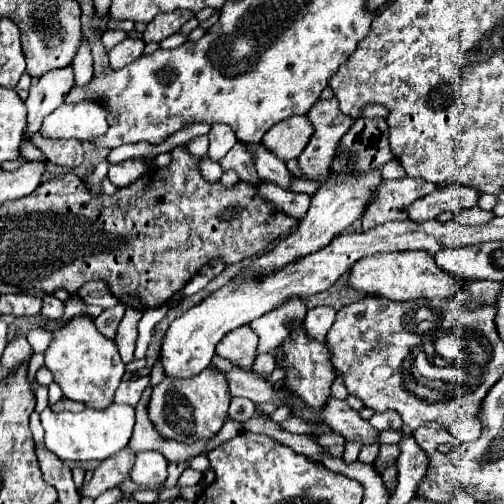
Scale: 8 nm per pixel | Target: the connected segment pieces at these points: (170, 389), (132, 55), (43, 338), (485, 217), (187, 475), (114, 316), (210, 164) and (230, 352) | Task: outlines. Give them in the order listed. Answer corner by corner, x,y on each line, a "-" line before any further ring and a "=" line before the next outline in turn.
211,364
209,368
205,368
205,372
199,372
197,376
185,380
171,380
169,376
165,376
163,382
153,388
149,418
161,432
161,436
191,444
197,438
211,438
221,430
227,420
229,402
231,394
229,386
225,384
225,376
221,376
221,372
217,372
217,366
=
125,38
121,44
117,44
111,52
109,52
109,62
113,70
119,70
123,66
127,66
129,62
137,60
143,54
145,42
137,40
137,38
=
31,330
27,340
29,340
29,344
33,346
35,352
45,352
49,342
51,342
51,332
47,332
47,330
=
475,206
475,208
467,208
467,210
459,212
455,218
457,218
457,222
461,222
465,226
471,226
471,224
487,224
489,220
495,218
495,214
487,212
487,210
481,210
479,206
=
185,470
181,476
179,476
179,486
195,486
195,484
199,484
201,482
201,478
203,478
203,474
201,472
195,472
195,470
=
117,304
117,306
113,306
113,308
103,310
103,312
95,318
97,330
99,330
103,336
113,338
115,332
117,332
119,322
121,322
121,318
123,318
123,314
125,314
125,306
123,306
123,304
=
207,156
201,158
199,170
205,176
205,180
209,180
209,182
219,182
221,180
221,174
223,174
223,170
219,168
219,164
215,160
209,160
=
243,324
241,328
235,328
233,332
223,336
223,340
217,344
217,354
243,368
251,368
255,362
257,342
259,336
251,328
251,324

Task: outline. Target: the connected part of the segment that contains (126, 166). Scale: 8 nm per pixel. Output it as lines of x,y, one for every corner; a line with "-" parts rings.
125,160
125,162
113,164
109,168
107,176
117,188
121,188
121,186
129,186
137,178
141,178
147,170
149,170
149,164
145,160

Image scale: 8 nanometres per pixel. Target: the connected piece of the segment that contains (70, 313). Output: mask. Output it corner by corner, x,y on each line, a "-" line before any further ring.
75,294
75,296
71,296
71,302
65,302
65,314
63,314
61,320
67,320
67,318
73,318
73,316
79,316
79,314
83,314
85,310
87,310
87,304

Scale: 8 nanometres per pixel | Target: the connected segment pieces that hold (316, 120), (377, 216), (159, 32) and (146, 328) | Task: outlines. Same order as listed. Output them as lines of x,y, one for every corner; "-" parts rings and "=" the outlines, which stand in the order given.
337,98
331,100
319,100
307,114
311,126
313,126
313,136
309,140
309,144
305,146
305,150
299,154
297,164
301,174
309,180
309,182
321,182
323,178
329,176
331,172
331,164
333,164
333,156
337,154
337,144
341,142
341,136
345,136
345,132
353,126
353,116
345,116
343,112
339,112
337,108
=
401,178
401,180
385,180
367,212
363,214
363,232
381,226
385,222
407,220
407,208
421,196
431,194
439,184
425,182
421,178
=
167,12
165,16
157,16
151,20
143,32
145,42
161,42
163,38
175,34
187,20
193,18
193,12
=
169,303
163,304
159,308
150,308
149,310
143,311
142,318
138,323
138,339
134,351
135,359
145,358
153,329
167,314
168,306

